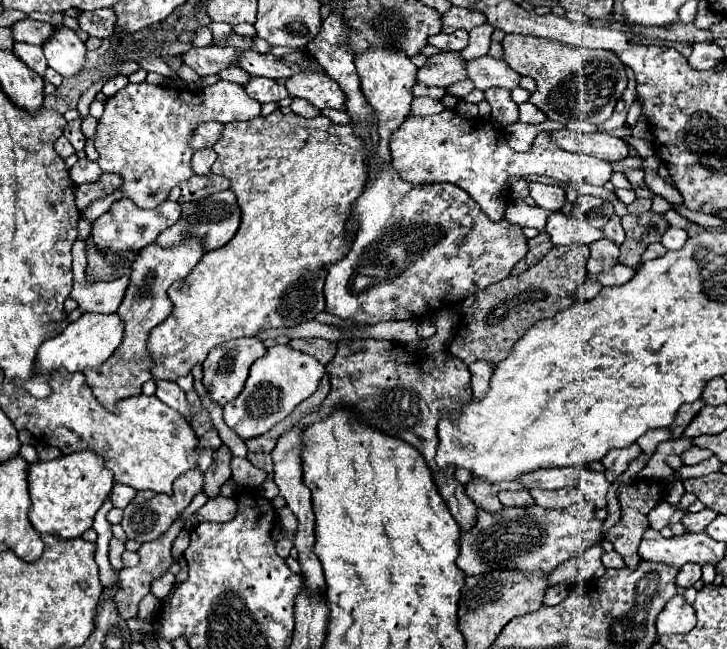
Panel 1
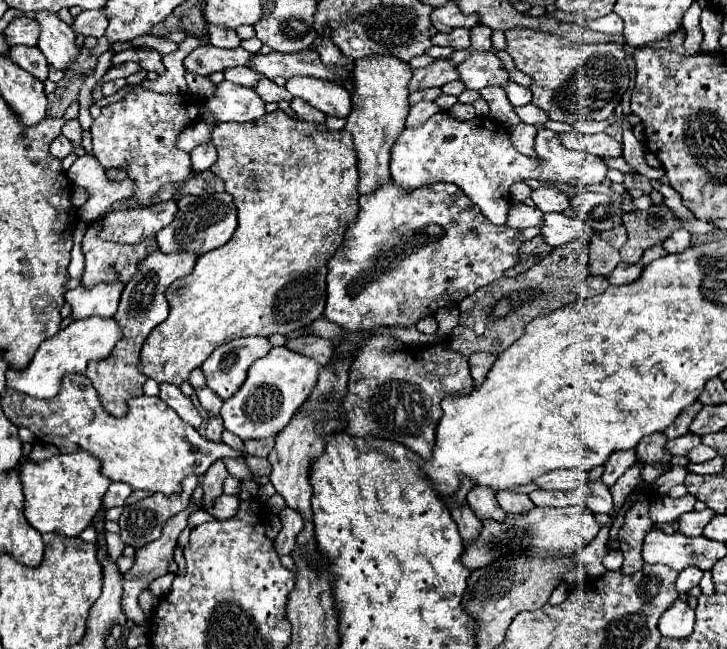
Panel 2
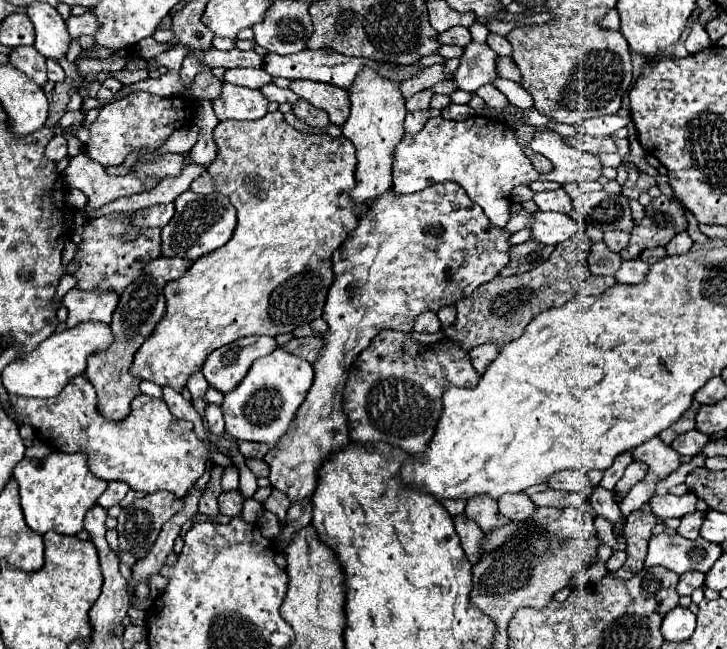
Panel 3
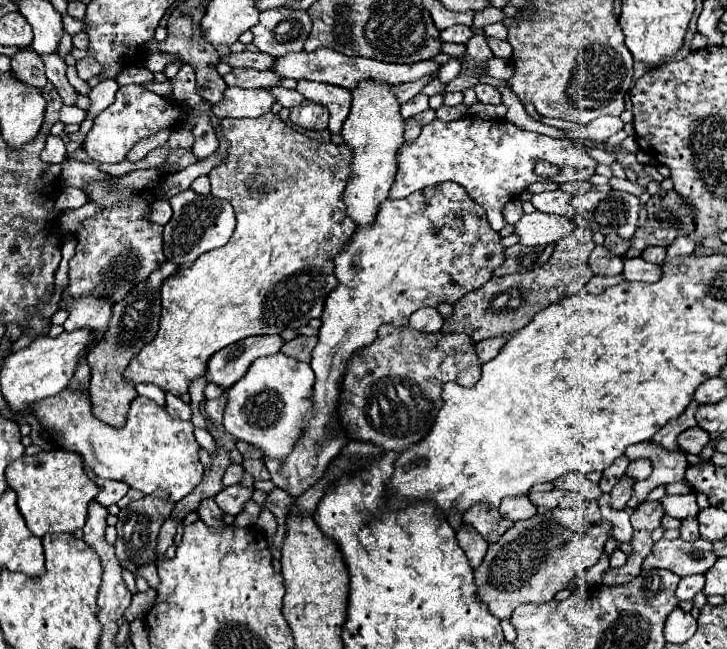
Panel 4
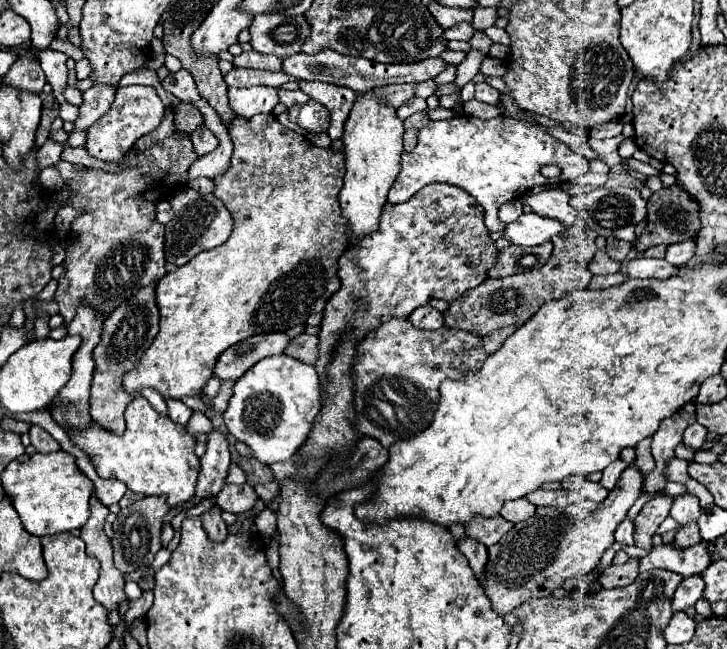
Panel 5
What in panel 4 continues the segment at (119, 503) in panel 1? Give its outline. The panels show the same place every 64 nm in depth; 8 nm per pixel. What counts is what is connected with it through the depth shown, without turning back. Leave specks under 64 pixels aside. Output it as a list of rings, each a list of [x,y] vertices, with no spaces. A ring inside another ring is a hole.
[[[96,478],[96,484],[100,486],[100,494],[96,496],[96,502],[100,502],[106,508],[116,504],[128,492],[128,484],[118,482],[118,480],[100,480],[100,478]]]

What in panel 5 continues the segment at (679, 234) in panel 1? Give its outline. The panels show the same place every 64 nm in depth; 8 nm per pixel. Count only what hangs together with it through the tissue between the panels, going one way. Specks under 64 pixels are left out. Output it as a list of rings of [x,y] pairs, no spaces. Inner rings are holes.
[[[684,240],[684,242],[668,246],[664,260],[673,265],[686,265],[690,258],[694,256],[694,250],[696,250],[696,242],[694,240]]]

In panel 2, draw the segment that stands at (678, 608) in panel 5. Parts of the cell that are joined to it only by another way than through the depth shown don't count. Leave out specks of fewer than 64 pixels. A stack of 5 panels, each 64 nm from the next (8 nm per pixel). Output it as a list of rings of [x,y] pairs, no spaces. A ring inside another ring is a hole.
[[[696,566],[684,568],[684,570],[678,574],[678,578],[676,578],[676,588],[678,588],[678,592],[688,594],[688,592],[700,582],[700,578],[702,578],[702,570],[700,570],[700,568],[696,568]]]

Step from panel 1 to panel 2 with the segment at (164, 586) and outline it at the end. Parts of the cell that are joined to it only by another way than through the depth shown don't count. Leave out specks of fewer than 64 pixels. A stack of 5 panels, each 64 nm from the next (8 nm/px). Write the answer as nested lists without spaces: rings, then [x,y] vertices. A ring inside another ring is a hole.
[[[164,574],[164,576],[160,576],[160,578],[156,578],[152,584],[150,584],[150,592],[152,592],[152,596],[156,596],[156,598],[162,598],[164,594],[168,594],[170,592],[170,586],[172,586],[172,578],[174,578],[174,574]]]

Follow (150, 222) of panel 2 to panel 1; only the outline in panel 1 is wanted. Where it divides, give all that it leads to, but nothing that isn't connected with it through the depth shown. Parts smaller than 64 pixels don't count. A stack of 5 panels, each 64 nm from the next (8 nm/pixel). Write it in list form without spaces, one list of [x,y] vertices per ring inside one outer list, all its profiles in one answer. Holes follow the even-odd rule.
[[[122,198],[122,200],[116,200],[108,212],[104,212],[102,216],[98,216],[94,222],[92,222],[92,244],[100,250],[112,250],[116,252],[116,256],[122,260],[126,258],[126,252],[128,256],[140,252],[144,246],[156,242],[158,234],[166,228],[170,228],[172,224],[176,224],[176,220],[180,218],[180,204],[178,202],[172,202],[172,200],[166,200],[162,202],[158,208],[154,210],[140,210],[132,204],[132,200],[128,198]]]

